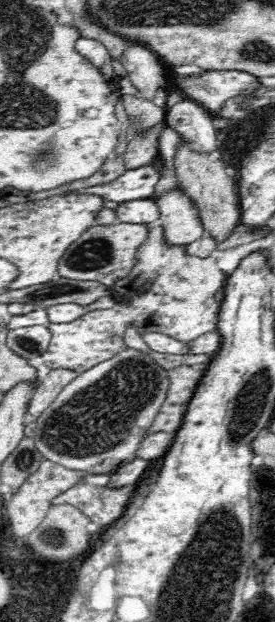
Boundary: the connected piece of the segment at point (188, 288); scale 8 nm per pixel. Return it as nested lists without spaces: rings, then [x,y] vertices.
[[[157,223],[150,225],[146,241],[138,247],[134,265],[130,267],[130,273],[125,278],[119,279],[110,287],[110,296],[115,300],[111,309],[92,311],[70,323],[52,323],[48,326],[52,332],[52,338],[44,352],[44,363],[50,369],[68,369],[77,374],[90,371],[98,363],[104,363],[112,359],[117,353],[127,350],[129,347],[124,342],[124,334],[129,328],[136,328],[143,338],[149,332],[164,334],[183,343],[190,343],[193,339],[201,338],[210,331],[217,330],[218,316],[221,303],[216,301],[216,293],[225,286],[227,278],[218,270],[215,258],[199,258],[186,252],[187,245],[174,245],[165,240],[163,225]]]

